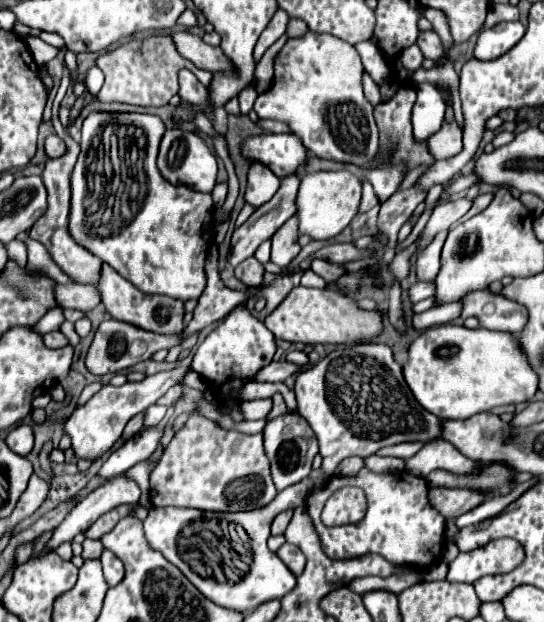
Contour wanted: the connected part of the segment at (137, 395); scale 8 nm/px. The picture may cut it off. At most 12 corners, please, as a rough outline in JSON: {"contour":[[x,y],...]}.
{"contour":[[186,374],[102,386],[68,418],[78,458],[96,460],[126,422]]}

